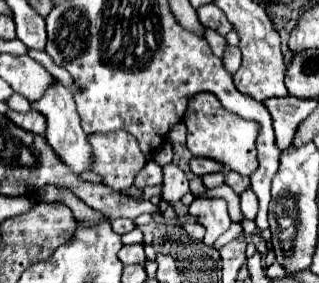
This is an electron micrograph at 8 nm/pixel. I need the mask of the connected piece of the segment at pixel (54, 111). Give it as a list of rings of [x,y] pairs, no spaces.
[[[54,82],[40,100],[32,102],[30,104],[32,110],[40,112],[44,118],[46,118],[46,142],[48,146],[56,152],[56,156],[76,174],[80,176],[82,172],[88,172],[92,170],[92,160],[94,160],[94,152],[92,152],[92,146],[88,144],[88,138],[80,126],[80,116],[76,112],[76,104],[72,102],[72,92],[62,86],[60,82]]]

